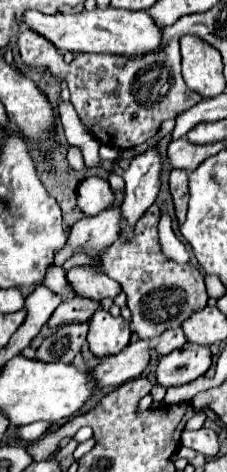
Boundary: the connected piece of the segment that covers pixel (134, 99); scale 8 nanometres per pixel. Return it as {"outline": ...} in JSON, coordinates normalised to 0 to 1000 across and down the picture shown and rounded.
{"outline":[[[762,51],[718,64],[709,97],[683,110],[648,110],[648,119],[348,114],[313,136],[286,136],[278,114],[128,59],[84,72],[75,93],[101,136],[216,144],[242,161],[295,169],[313,220],[330,225],[366,263],[419,280],[445,305],[568,318],[674,292],[709,258],[771,250],[894,212],[806,178],[789,76],[806,76],[806,59]]]}

